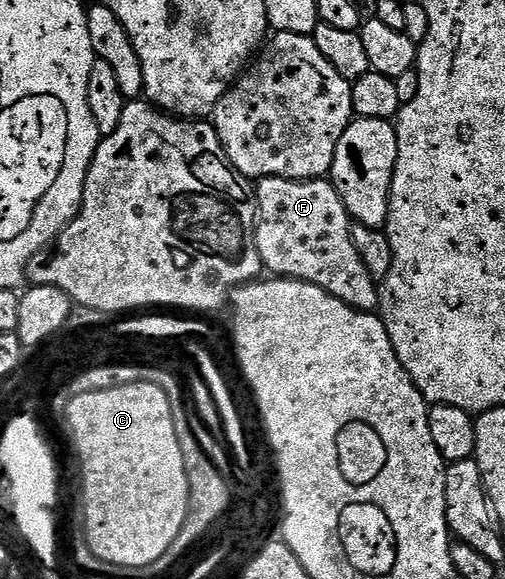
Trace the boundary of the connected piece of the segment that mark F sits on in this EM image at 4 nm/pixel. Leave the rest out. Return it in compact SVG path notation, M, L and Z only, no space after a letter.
M263 178L256 183L257 247L261 265L270 275L278 278L298 278L310 282L323 292L343 300L356 310L373 312L379 306L379 286L367 272L359 252L355 252L355 240L351 240L351 219L339 192L332 181L325 178L308 178L306 182L290 178Z

